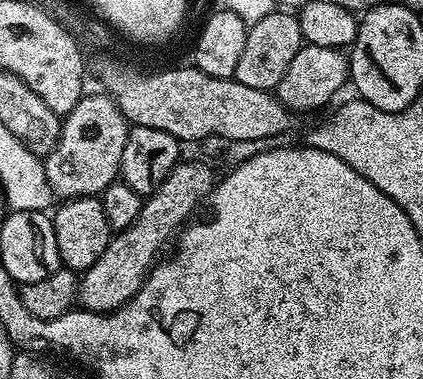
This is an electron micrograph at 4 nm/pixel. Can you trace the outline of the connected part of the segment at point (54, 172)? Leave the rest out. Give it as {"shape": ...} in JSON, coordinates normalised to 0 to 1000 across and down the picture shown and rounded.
{"shape":[[[234,243],[196,253],[165,301],[144,314],[144,364],[104,417],[113,485],[137,528],[239,515],[281,467],[303,325],[267,259]]]}

